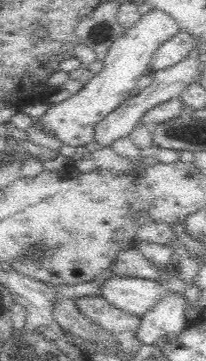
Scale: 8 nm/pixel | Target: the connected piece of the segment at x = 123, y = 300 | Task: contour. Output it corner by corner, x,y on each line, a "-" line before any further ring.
114,276
102,282
99,295
112,306
142,317
166,293
167,288
158,285
156,281
132,276

